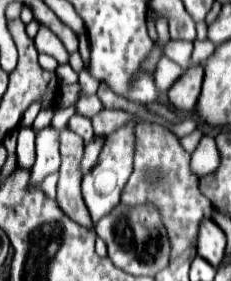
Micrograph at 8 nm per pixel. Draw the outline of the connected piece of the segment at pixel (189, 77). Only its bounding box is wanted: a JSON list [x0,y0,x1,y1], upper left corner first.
[167,65,203,111]

